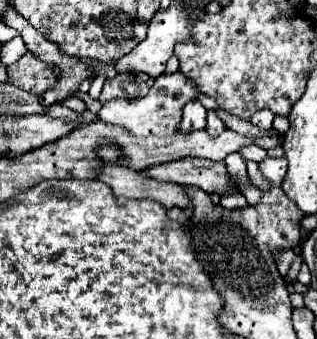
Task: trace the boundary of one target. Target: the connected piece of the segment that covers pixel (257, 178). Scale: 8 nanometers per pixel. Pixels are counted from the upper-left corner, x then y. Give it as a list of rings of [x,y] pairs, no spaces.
[[[248,161],[246,164],[247,174],[252,182],[256,187],[260,188],[260,190],[264,191],[267,190],[270,186],[268,184],[268,180],[264,178],[258,168],[258,163],[254,161]]]

